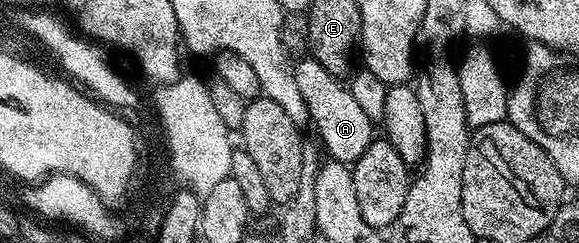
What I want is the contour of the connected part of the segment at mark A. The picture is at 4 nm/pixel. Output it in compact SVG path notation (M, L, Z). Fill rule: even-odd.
M313 60L298 61L294 66L296 84L302 95L308 98L311 106L311 121L316 124L316 130L320 136L319 143L333 161L352 164L364 154L368 144L373 142L375 135L374 123L365 115L357 101L353 99L349 87L346 87L339 79L330 76L319 62Z

